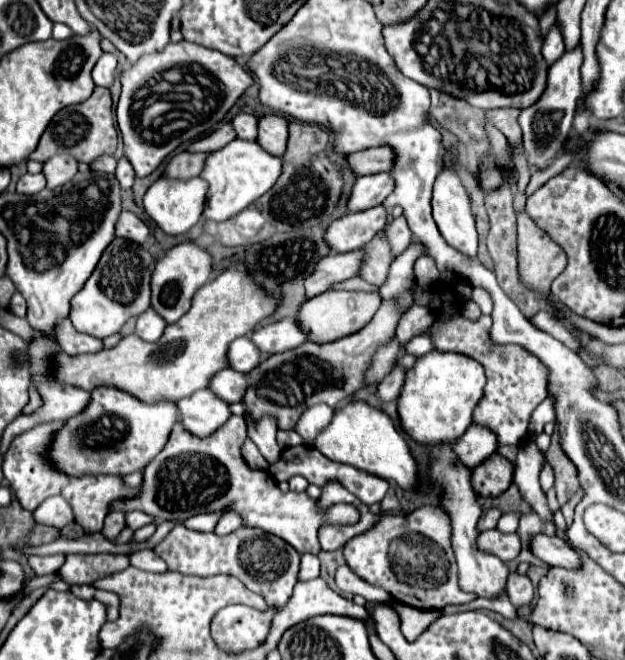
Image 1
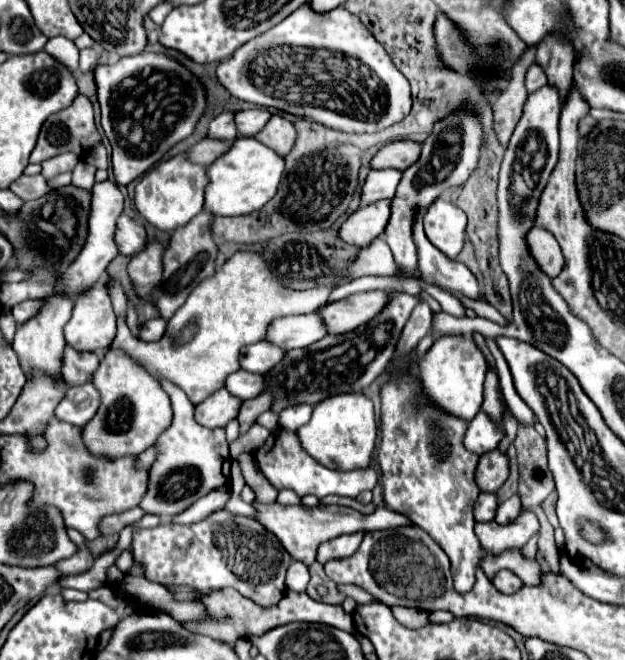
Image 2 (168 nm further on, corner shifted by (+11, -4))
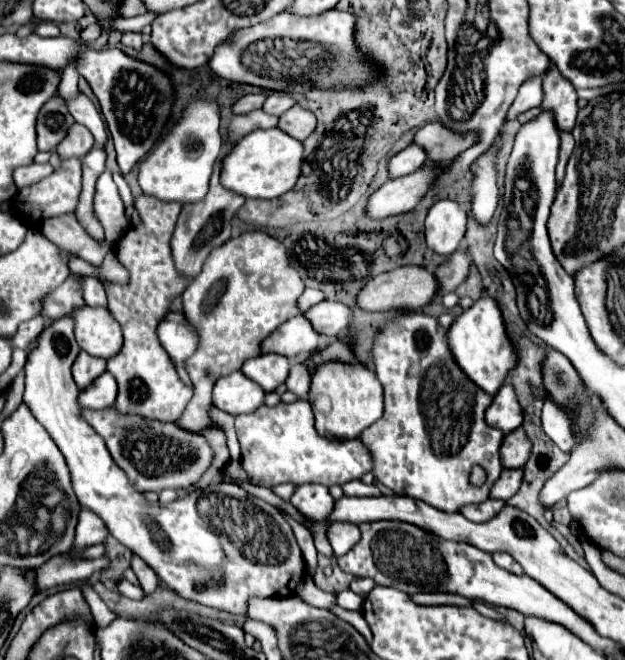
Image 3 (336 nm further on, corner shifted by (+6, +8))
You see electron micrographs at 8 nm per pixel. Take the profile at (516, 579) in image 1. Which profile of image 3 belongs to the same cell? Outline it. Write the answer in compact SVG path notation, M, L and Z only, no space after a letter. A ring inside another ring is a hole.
M495 552L493 560L497 562L497 566L501 566L501 568L513 572L513 574L523 574L523 568L509 554L505 554L505 552Z

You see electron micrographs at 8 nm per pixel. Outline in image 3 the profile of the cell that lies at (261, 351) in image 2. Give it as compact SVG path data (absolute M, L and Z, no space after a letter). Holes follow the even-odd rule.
M299 314L287 320L281 328L277 328L271 336L267 336L261 344L261 352L277 352L287 358L293 358L297 354L309 354L315 352L319 346L321 334L315 332L315 328L309 324L309 320Z

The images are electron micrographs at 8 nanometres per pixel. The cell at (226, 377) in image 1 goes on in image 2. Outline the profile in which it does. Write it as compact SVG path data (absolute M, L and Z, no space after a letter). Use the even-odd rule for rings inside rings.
M238 370L228 376L224 386L228 392L232 392L232 396L236 396L240 400L248 400L248 398L256 398L258 394L264 392L264 378L260 374L250 374L250 372Z

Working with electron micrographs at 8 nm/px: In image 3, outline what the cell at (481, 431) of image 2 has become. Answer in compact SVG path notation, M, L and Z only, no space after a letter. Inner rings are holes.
M505 384L493 398L493 404L485 414L487 424L501 428L503 432L511 432L523 424L523 408L513 392L511 384Z

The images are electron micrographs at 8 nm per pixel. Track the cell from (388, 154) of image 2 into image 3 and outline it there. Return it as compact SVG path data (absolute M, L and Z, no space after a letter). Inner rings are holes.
M431 122L415 134L417 146L425 148L431 160L453 160L469 146L477 144L477 132L453 132L441 122Z

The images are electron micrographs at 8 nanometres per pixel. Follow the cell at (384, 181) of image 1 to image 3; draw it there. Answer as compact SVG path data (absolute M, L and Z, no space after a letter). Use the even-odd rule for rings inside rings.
M411 144L403 152L391 156L391 160L389 160L389 174L391 174L391 178L407 176L407 174L415 172L417 168L421 168L421 164L425 164L425 160L427 160L427 152L421 146Z

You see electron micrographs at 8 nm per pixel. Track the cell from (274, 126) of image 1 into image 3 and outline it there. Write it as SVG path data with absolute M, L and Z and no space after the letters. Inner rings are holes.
M295 104L293 108L289 108L289 112L279 116L279 128L283 132L289 132L289 136L297 138L297 140L305 140L317 126L317 118L313 116L313 112L309 112L307 108Z

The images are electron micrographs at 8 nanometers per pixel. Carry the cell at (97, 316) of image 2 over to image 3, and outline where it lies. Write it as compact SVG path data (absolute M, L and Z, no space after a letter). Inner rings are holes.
M81 306L73 312L75 340L81 350L103 360L113 358L123 346L123 334L117 320L105 308Z

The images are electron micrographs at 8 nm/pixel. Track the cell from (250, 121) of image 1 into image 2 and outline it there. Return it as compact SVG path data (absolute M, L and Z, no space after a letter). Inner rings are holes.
M264 108L236 112L234 114L234 122L236 122L238 136L254 136L256 132L260 132L264 128L268 118L270 118L270 112L264 110Z

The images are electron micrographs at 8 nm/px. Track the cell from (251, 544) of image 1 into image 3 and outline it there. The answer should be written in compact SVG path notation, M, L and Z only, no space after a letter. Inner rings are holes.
M61 318L53 322L51 328L41 332L37 348L27 358L25 394L23 394L23 402L49 432L57 448L63 452L67 466L71 470L73 490L79 502L89 510L97 512L105 520L109 532L129 550L133 550L139 558L143 558L149 566L159 564L157 566L159 580L165 582L171 590L175 590L185 600L199 602L229 614L243 614L249 598L291 596L297 588L297 582L305 578L307 570L301 548L293 536L293 530L277 508L273 508L271 504L267 504L257 496L251 496L237 484L219 482L219 480L213 480L213 484L209 484L207 488L197 488L189 496L177 498L169 504L153 504L131 486L127 474L113 462L109 450L105 448L103 438L81 416L81 406L77 404L79 388L71 376L71 366L79 352L81 350L73 336L73 320Z

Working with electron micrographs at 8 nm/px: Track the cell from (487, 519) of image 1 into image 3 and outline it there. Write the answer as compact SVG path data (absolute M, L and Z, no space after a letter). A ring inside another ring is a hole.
M523 468L503 470L499 480L491 488L491 498L509 500L513 494L517 494L517 488L521 486L521 480L523 480Z

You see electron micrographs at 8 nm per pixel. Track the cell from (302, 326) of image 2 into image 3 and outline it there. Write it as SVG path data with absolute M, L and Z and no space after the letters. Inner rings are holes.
M327 300L313 306L305 316L311 320L311 324L319 334L329 338L339 336L353 322L353 312L349 306L341 302L327 302Z

